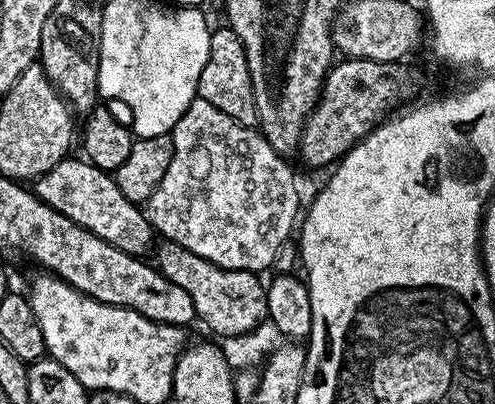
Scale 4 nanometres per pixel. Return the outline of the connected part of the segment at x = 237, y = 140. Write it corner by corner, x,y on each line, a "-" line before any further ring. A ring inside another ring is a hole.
195,98
188,106
188,110
184,110
180,122
176,122
172,135
174,137
174,153
172,154
172,162
168,162
168,174
164,174
164,178
160,178
160,186
156,186
156,190
144,205
146,217
150,220
150,227
159,237
184,246
192,254
200,254
200,258
208,258
208,262
212,262
216,266
261,273
262,268
268,267
277,258
282,243
289,238
293,228
295,231
296,221
300,216
300,208
298,212
298,188
294,185
293,170
286,165
287,161
279,156
276,150
272,150
272,146
262,136
261,131
246,128
240,122
228,118
228,114
216,110
216,106
212,106
212,102
204,102

